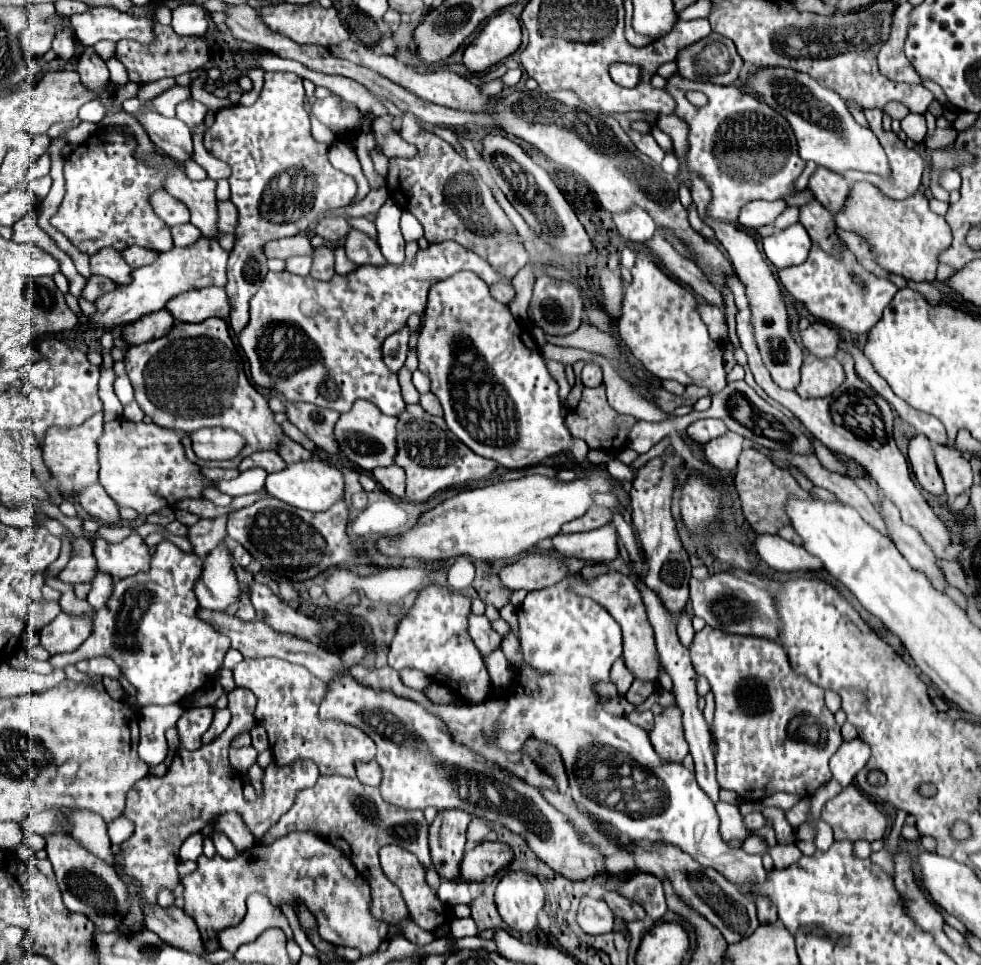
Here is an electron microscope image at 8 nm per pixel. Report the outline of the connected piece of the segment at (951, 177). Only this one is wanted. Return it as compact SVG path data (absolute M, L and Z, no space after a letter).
M947 170L947 172L941 174L941 186L943 186L945 190L949 190L949 192L959 190L959 186L961 186L961 176L959 176L957 172L953 172L953 170Z

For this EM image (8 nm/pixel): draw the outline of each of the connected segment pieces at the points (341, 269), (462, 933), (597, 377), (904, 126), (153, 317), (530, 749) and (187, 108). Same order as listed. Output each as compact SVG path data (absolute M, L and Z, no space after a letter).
M337 246L335 248L335 272L337 274L347 274L351 270L357 270L357 264L353 264L347 254L345 254L345 248L343 246Z
M459 918L459 920L451 920L451 936L453 938L465 938L465 936L475 936L479 934L473 918Z
M589 362L585 364L583 372L581 372L581 380L585 386L599 386L603 382L603 370L599 364L595 362Z
M907 114L901 120L901 130L907 134L909 140L913 140L915 144L921 144L925 134L927 134L927 126L925 126L925 118L921 114Z
M163 308L163 310L157 310L155 314L147 314L147 318L141 318L139 322L133 322L131 326L125 326L123 340L129 346L137 346L143 342L151 342L163 334L169 334L171 328L173 328L173 318Z
M529 738L529 742L523 746L523 750L543 768L547 770L555 782L557 782L557 790L559 792L567 792L569 784L567 784L567 772L563 766L563 758L559 758L559 752L553 746L547 746L535 738Z
M187 100L187 102L181 102L177 106L177 118L181 122L185 122L191 130L197 126L203 126L205 114L207 114L207 108L197 100Z

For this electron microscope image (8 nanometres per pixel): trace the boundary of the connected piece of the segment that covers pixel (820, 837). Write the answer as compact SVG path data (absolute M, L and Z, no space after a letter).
M819 820L817 824L817 836L815 836L815 844L819 850L827 850L833 844L833 830L831 826L827 826L827 822Z

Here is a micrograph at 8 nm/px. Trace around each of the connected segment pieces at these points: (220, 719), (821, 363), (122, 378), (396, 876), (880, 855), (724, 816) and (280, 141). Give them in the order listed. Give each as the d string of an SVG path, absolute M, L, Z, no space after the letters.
M225 708L225 710L215 710L213 722L211 722L211 730L207 730L207 734L203 734L201 742L207 744L207 742L211 742L213 738L217 738L217 736L227 728L227 724L229 724L229 710L227 710L227 708Z
M815 358L801 368L801 382L795 392L803 398L823 398L843 384L845 372L837 358Z
M115 362L113 370L115 370L115 382L113 382L115 394L117 394L117 398L121 400L121 404L127 404L127 402L133 400L133 386L131 386L131 382L129 382L129 376L127 376L127 372L125 372L123 362Z
M389 844L389 846L383 846L379 850L379 858L381 858L381 868L387 874L387 878L401 890L401 894L405 898L405 904L407 904L415 924L419 924L423 930L431 932L431 930L435 930L441 924L447 924L451 920L451 908L447 904L443 904L437 898L437 894L429 888L429 884L425 880L425 868L419 864L415 854L411 854L409 850L405 850L401 846Z
M883 848L883 850L879 850L879 852L873 852L871 858L873 858L883 870L887 870L889 874L893 874L893 854L891 854L887 848Z
M717 802L715 810L721 818L721 838L725 842L731 842L731 840L741 840L743 842L747 838L747 828L743 826L743 818L741 818L737 806Z
M265 72L265 86L259 94L259 100L245 108L245 106L231 106L215 116L215 124L207 128L205 132L205 148L217 156L219 160L227 162L231 166L231 202L239 210L239 226L235 232L235 248L229 254L227 264L227 276L229 282L225 286L231 314L229 324L235 334L241 334L243 326L247 326L249 320L249 300L259 290L265 274L267 274L267 258L263 254L263 244L275 238L295 236L307 232L315 218L331 208L347 206L355 194L357 186L355 180L339 170L335 170L327 158L329 144L317 142L311 136L311 122L303 108L305 90L303 90L303 78L299 78L293 72Z

